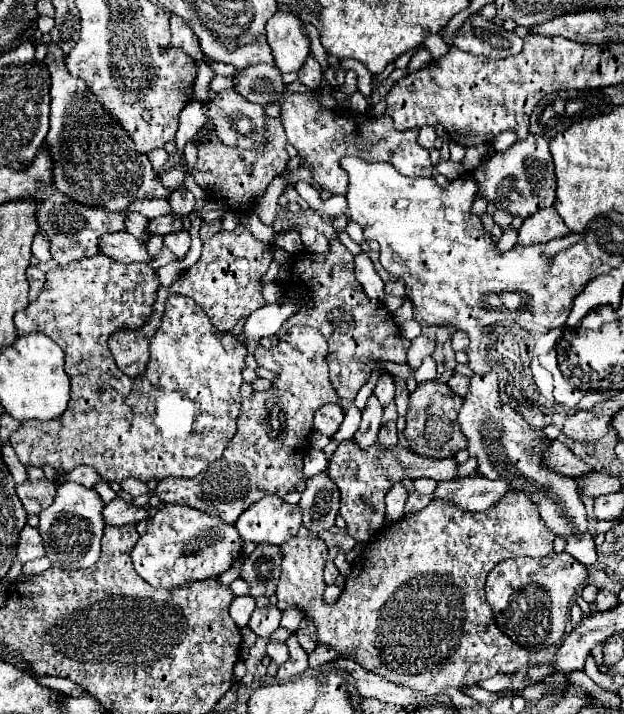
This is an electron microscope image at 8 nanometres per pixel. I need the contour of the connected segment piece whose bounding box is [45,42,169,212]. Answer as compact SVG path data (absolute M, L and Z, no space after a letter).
M49 44L45 62L51 72L51 128L45 144L53 160L53 184L57 192L77 204L107 208L109 212L121 212L141 198L167 198L169 192L161 186L151 162L135 150L123 126L99 104L81 78L69 76L65 54L57 44Z

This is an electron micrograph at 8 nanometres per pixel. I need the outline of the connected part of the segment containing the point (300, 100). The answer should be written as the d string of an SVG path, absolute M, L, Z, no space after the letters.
M295 92L287 96L279 104L279 114L283 128L287 132L287 142L297 148L303 156L303 166L313 168L313 180L321 186L331 190L333 194L343 194L347 188L347 172L339 166L343 156L359 156L369 162L389 162L393 164L403 176L431 176L433 164L429 160L429 150L417 144L417 128L413 132L397 132L393 128L393 120L387 114L381 118L369 118L367 114L347 114L339 116L335 110L321 108L317 94L309 96Z

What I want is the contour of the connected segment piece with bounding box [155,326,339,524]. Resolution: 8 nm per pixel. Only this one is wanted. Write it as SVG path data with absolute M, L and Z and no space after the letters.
M291 326L279 340L275 348L257 348L255 360L259 366L277 372L273 380L273 390L263 392L263 396L279 396L281 410L287 412L287 430L279 438L265 436L259 432L259 424L255 424L255 416L249 416L251 410L239 412L237 432L223 456L215 460L205 472L191 480L169 478L161 480L155 488L155 496L167 504L187 504L201 512L209 512L229 524L235 520L265 494L275 494L283 498L287 492L295 488L295 484L303 478L303 456L309 448L307 436L313 430L313 414L331 402L337 402L337 392L329 384L327 372L327 340L325 336L307 326Z

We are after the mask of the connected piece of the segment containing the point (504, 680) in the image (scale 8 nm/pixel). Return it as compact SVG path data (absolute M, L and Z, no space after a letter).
M497 674L497 676L493 676L493 678L485 680L485 682L479 682L479 686L489 690L489 692L501 692L511 684L511 678L513 678L511 674Z

